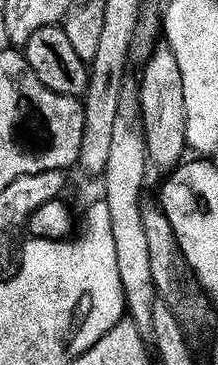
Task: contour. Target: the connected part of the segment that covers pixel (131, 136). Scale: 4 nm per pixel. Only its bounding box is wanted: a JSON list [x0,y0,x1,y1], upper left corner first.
[104,116,156,331]

